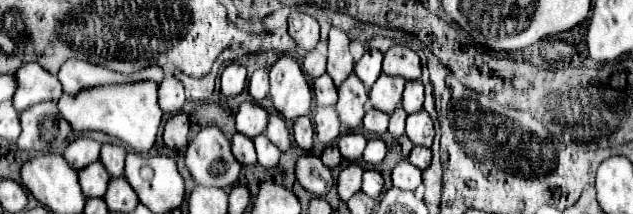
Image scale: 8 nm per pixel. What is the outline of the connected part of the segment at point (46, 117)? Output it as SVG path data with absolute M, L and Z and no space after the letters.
M52 100L40 102L30 110L24 110L20 114L20 126L22 134L18 138L18 148L42 154L58 152L72 132L64 118L58 114L56 102Z

